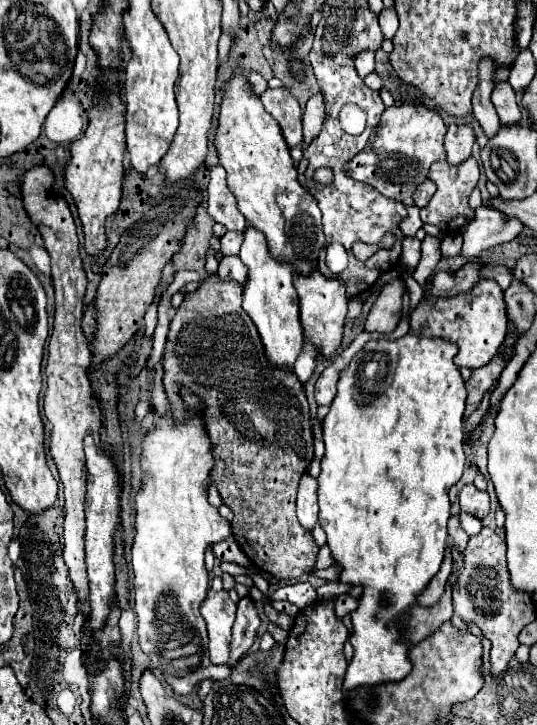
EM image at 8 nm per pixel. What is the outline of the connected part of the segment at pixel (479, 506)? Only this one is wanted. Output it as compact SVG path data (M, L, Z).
M468 483L462 487L462 491L458 493L460 499L460 507L462 511L468 511L472 515L476 515L478 519L482 519L484 515L488 515L490 511L490 499L486 491L478 491L474 487L474 483Z

